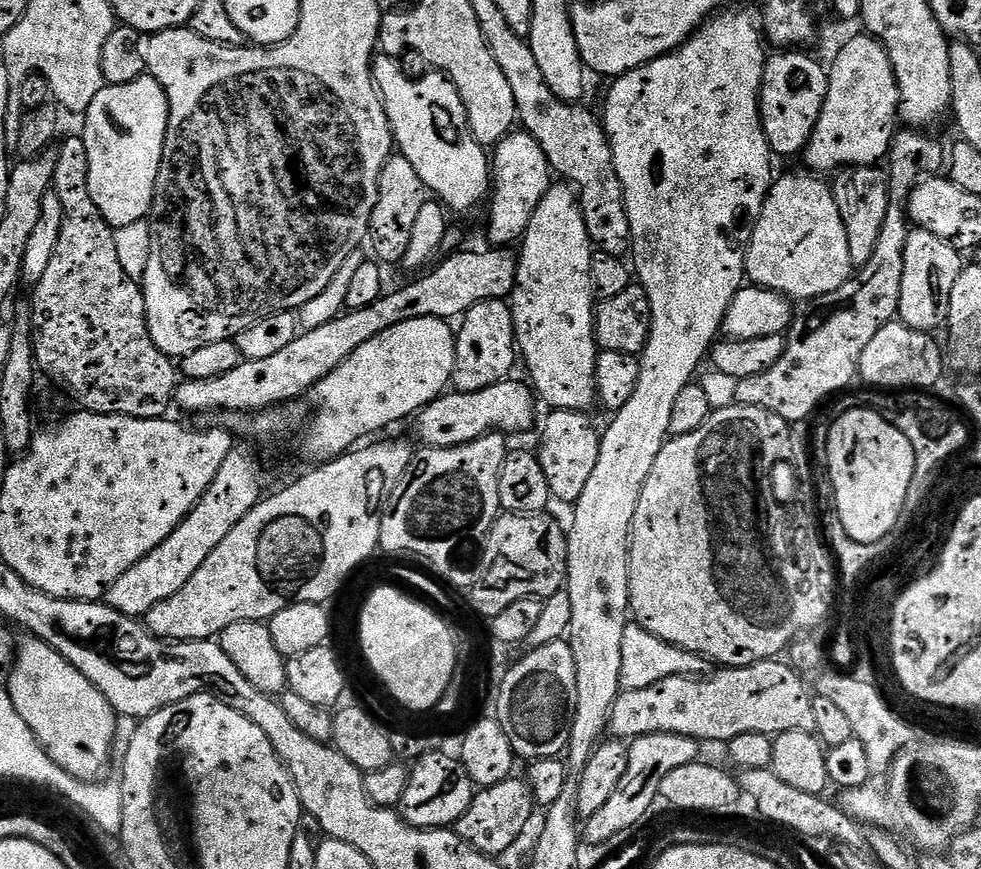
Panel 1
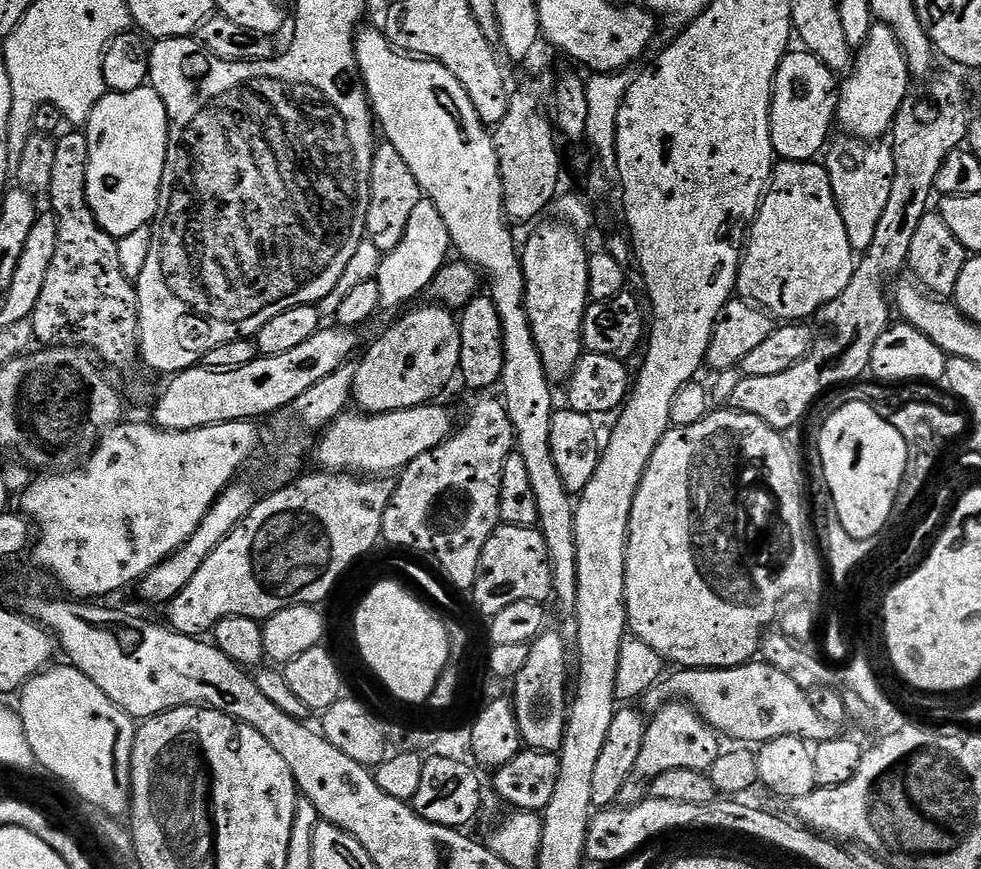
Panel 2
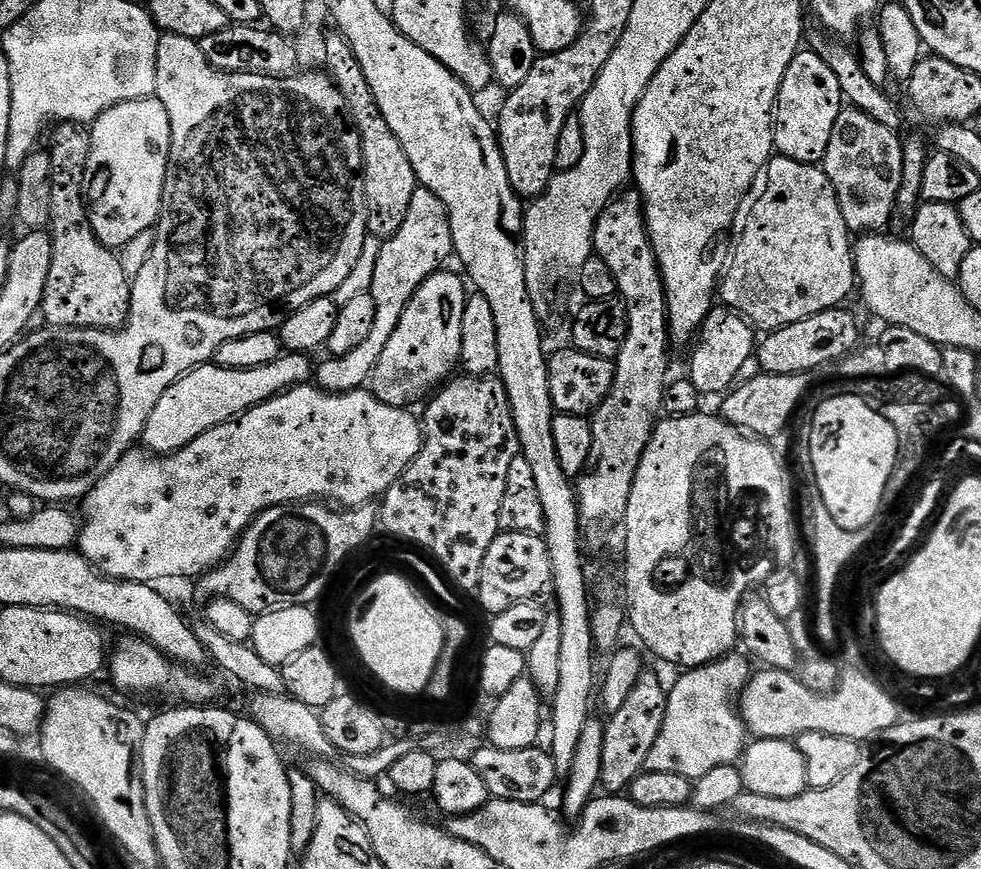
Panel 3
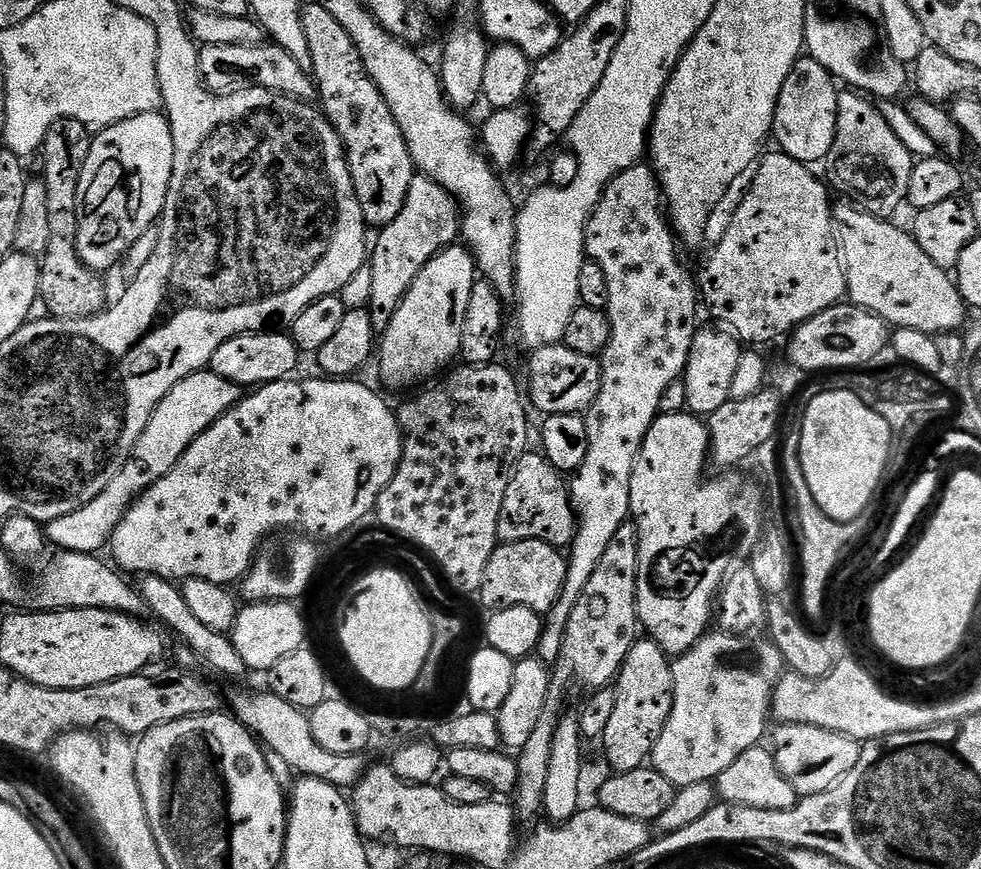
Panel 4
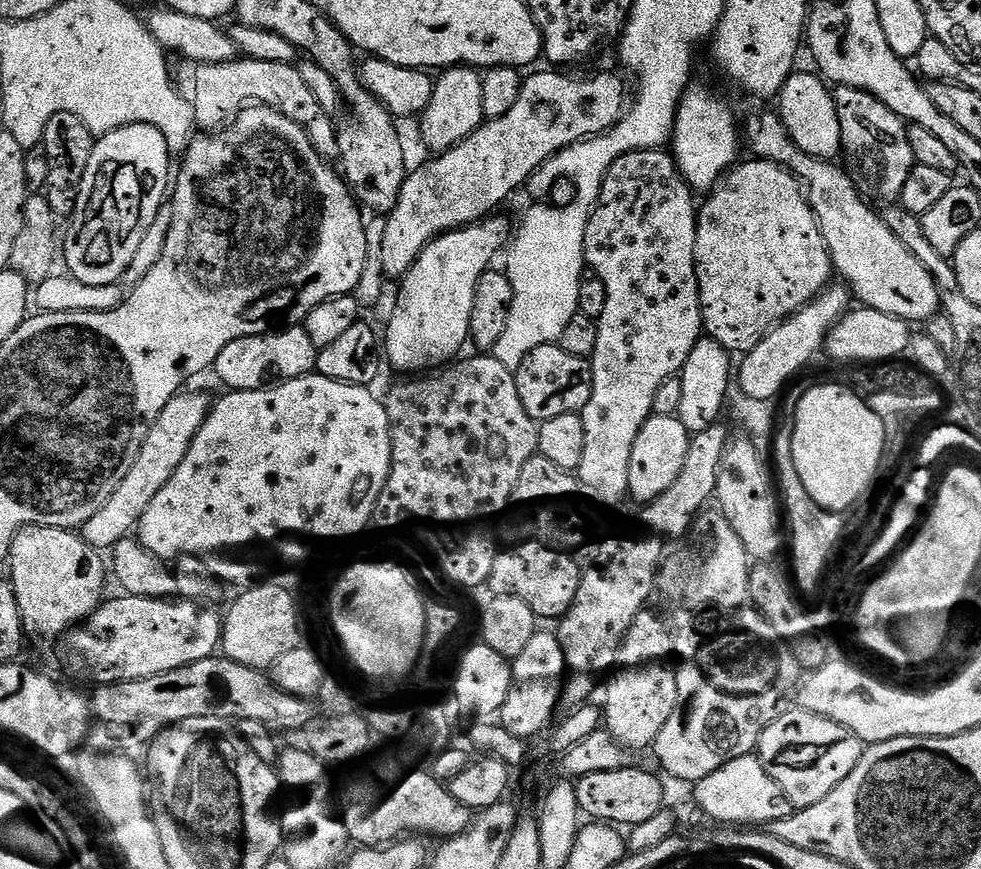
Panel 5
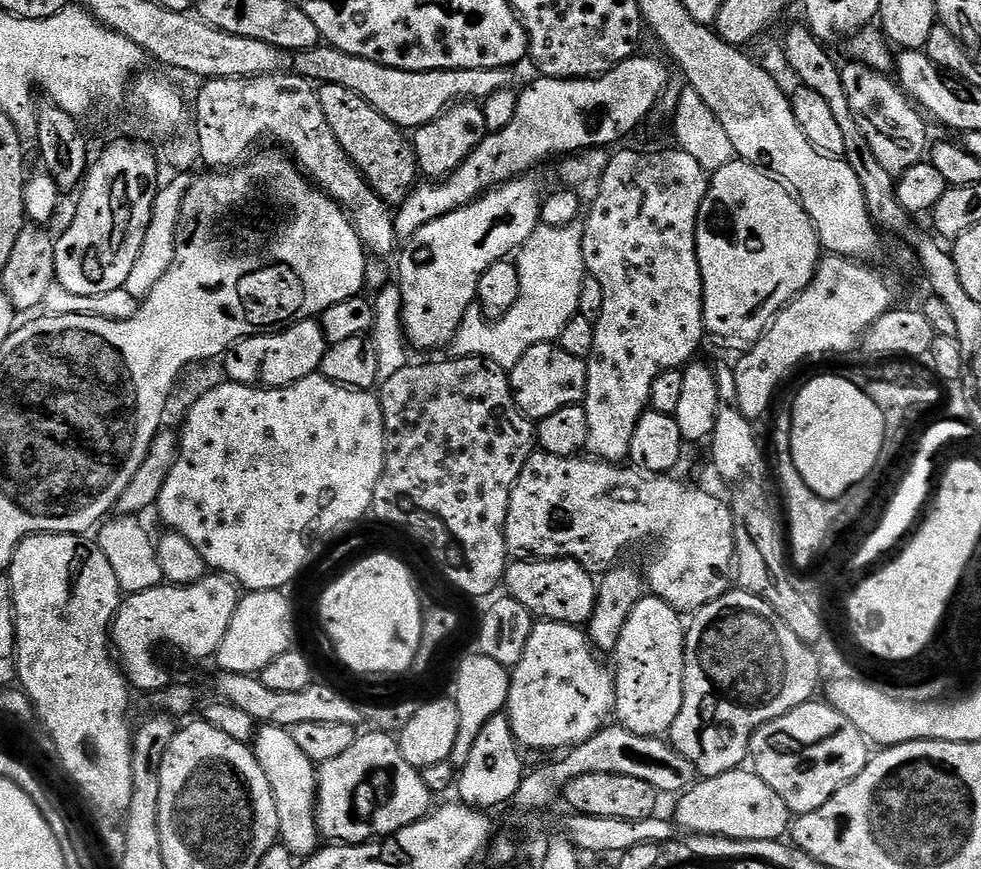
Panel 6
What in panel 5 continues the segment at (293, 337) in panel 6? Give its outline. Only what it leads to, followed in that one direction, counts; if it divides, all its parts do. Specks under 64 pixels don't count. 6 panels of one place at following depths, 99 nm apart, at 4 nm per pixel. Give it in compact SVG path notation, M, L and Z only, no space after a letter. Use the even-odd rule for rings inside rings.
M288 326L283 330L269 330L263 336L238 338L218 354L214 373L225 385L225 389L234 392L253 392L269 387L277 382L293 380L307 376L316 367L317 349L310 342L310 334L302 326Z

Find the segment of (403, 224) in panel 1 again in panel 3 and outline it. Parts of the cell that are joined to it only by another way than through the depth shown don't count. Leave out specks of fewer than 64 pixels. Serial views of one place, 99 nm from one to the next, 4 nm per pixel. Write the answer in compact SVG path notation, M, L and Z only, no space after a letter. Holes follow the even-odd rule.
M369 110L364 116L364 125L359 125L360 145L364 151L362 179L366 198L366 222L369 236L376 236L382 242L389 240L402 226L406 219L406 210L410 210L410 198L414 198L418 181L406 150L398 142L394 130L386 126L382 114Z

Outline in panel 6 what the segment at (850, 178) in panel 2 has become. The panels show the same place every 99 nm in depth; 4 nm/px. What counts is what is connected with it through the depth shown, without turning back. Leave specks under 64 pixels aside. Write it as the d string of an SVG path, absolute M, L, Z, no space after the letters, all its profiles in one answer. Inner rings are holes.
M855 62L845 63L840 73L842 86L846 86L846 98L850 98L854 122L858 122L862 134L866 134L866 142L870 142L870 150L874 150L874 158L878 158L878 162L893 174L905 172L910 166L921 163L930 148L925 117L899 83L883 72Z

